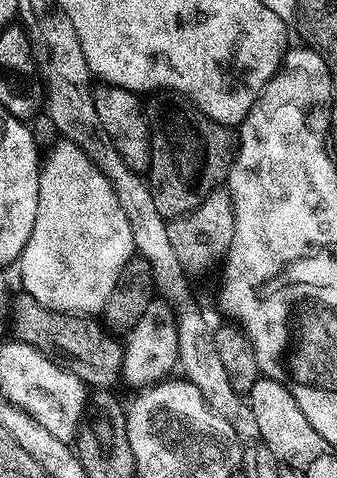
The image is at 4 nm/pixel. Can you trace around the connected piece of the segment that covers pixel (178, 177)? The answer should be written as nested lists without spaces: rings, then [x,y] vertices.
[[[154,94],[145,101],[146,125],[150,127],[150,193],[167,222],[190,213],[209,192],[229,177],[236,140],[225,124],[210,120],[205,111],[189,103],[177,104],[170,94]]]

